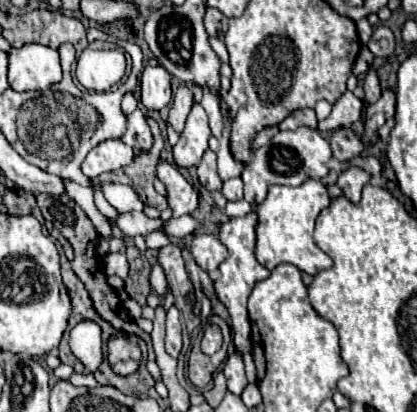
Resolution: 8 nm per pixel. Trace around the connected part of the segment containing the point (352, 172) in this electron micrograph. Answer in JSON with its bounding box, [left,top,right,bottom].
[337,168,369,202]

